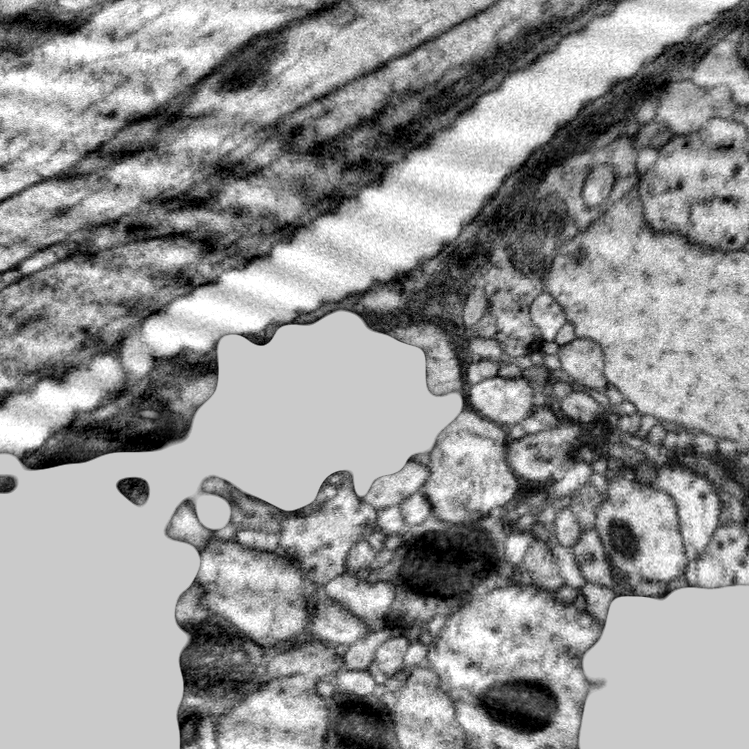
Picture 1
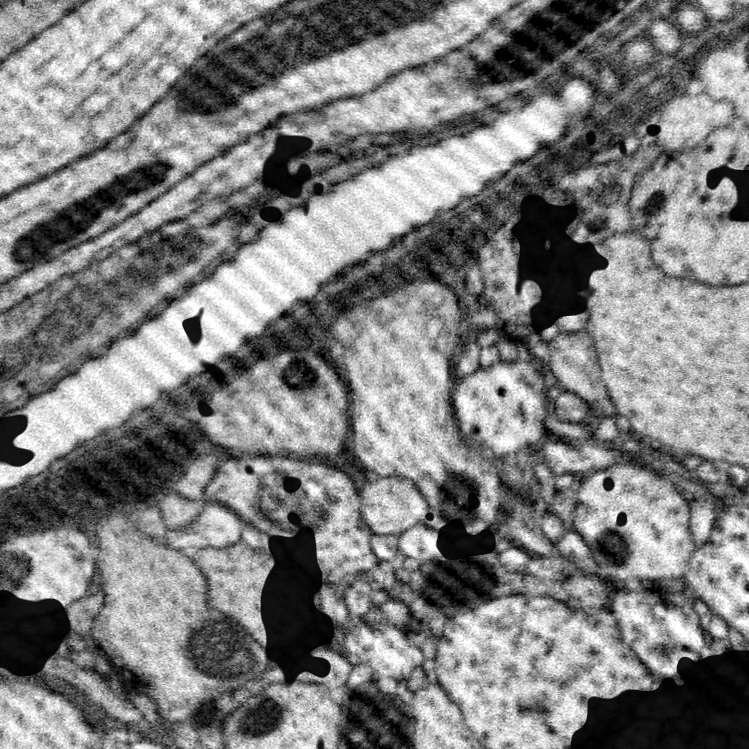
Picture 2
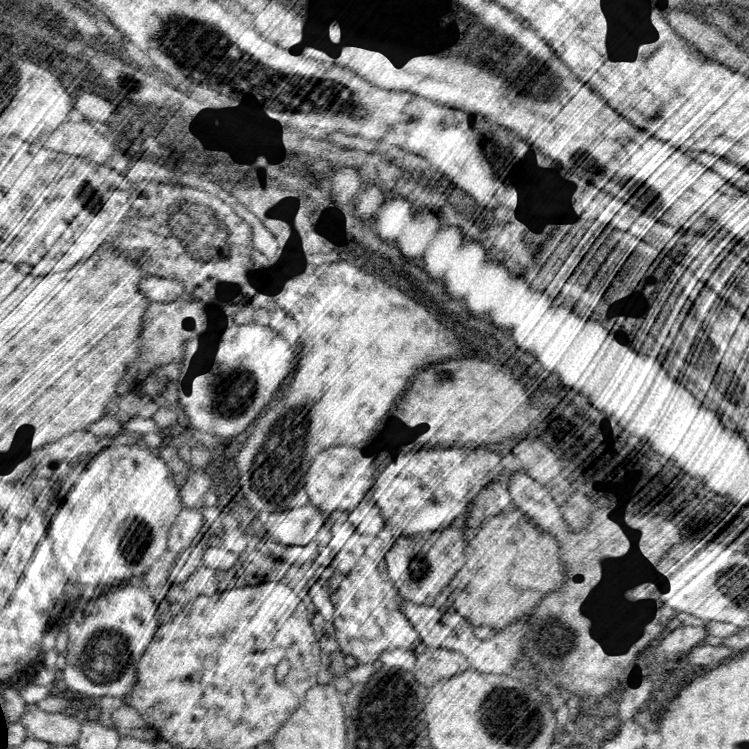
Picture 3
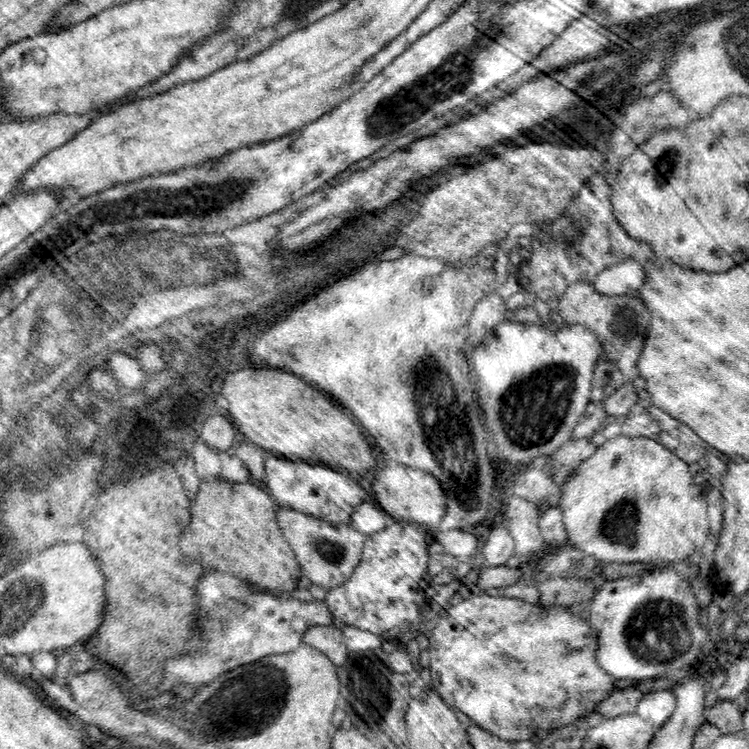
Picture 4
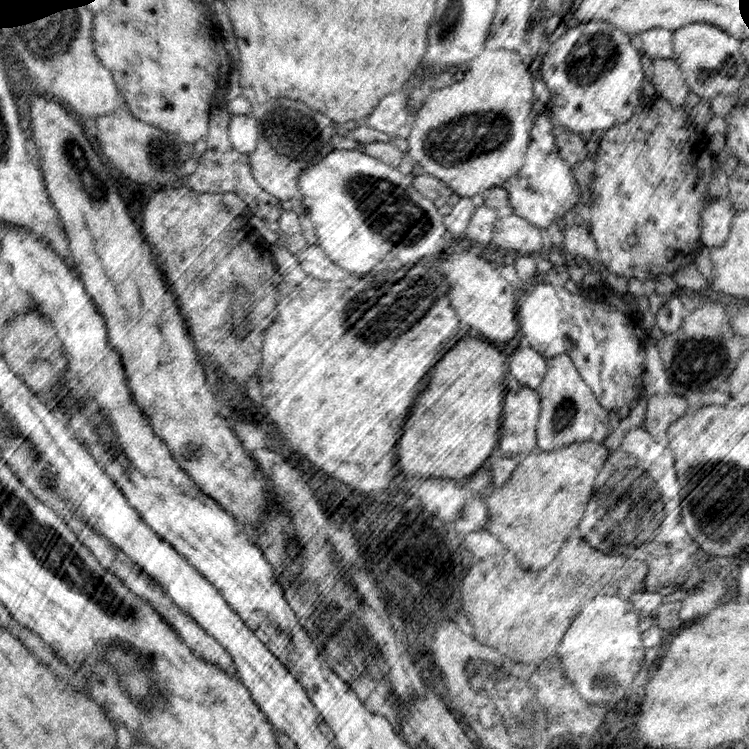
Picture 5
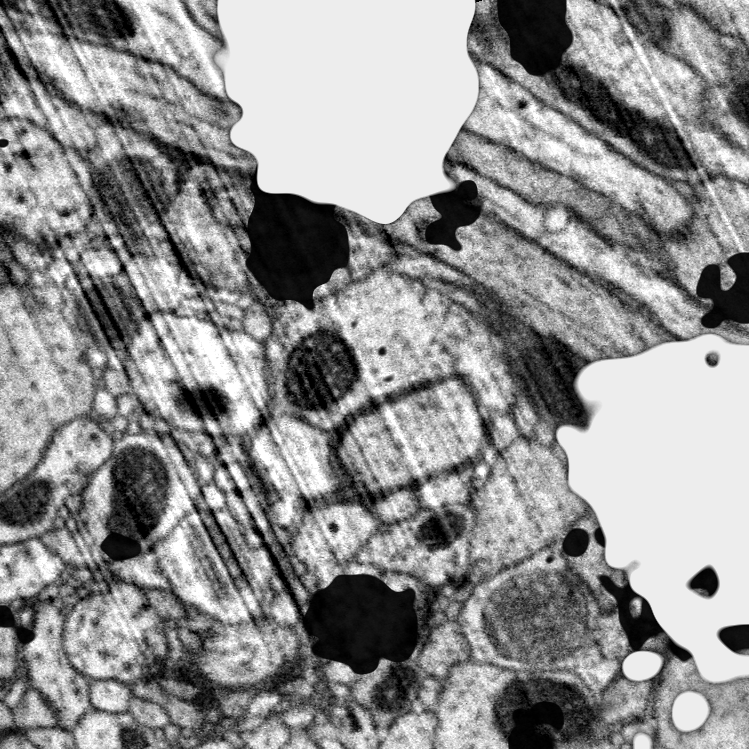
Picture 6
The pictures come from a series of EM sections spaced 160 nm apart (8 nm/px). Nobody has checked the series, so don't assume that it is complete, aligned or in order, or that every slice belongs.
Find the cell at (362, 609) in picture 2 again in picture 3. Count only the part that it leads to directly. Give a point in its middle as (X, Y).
(436, 627)

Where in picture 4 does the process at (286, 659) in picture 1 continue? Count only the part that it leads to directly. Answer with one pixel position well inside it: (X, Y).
(330, 642)

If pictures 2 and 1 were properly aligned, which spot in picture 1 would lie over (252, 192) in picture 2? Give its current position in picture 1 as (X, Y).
(261, 200)

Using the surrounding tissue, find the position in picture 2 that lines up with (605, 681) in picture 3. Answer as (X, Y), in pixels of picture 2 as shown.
(157, 681)

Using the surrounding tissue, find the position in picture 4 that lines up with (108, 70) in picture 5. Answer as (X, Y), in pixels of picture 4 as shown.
(714, 114)

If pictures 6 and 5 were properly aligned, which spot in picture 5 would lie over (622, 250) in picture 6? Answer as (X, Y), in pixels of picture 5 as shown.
(290, 627)

